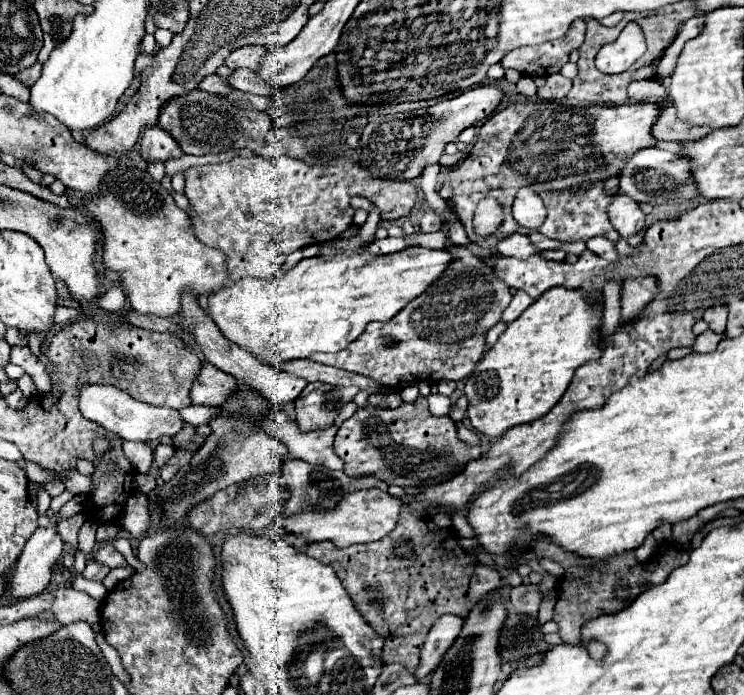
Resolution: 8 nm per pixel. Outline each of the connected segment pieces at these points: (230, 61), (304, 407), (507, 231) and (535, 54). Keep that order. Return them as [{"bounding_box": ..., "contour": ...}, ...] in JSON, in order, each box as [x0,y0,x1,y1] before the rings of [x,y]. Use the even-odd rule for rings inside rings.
[{"bounding_box":[224,45,266,71],"contour":[[[260,45],[240,47],[240,49],[232,51],[232,53],[226,57],[224,65],[230,67],[230,69],[246,67],[246,69],[250,69],[250,71],[258,71],[258,69],[260,69],[260,59],[262,59],[264,53],[266,53],[266,49],[260,47]]]},{"bounding_box":[296,383,336,431],"contour":[[[310,383],[300,397],[296,399],[296,423],[302,431],[316,431],[316,429],[326,429],[330,425],[334,425],[336,415],[332,413],[334,407],[332,405],[332,397],[336,391],[326,389],[326,385],[318,385],[318,383]],[[328,405],[328,413],[326,411]]]},{"bounding_box":[500,205,530,239],"contour":[[[504,205],[504,215],[506,215],[506,219],[504,219],[504,225],[502,225],[502,229],[500,229],[502,239],[506,239],[506,237],[510,237],[510,235],[514,235],[514,233],[522,233],[522,235],[528,235],[528,233],[530,233],[528,229],[520,227],[520,225],[514,221],[514,217],[512,217],[512,205]]]},{"bounding_box":[502,19,586,77],"contour":[[[578,19],[572,23],[572,27],[562,39],[538,45],[536,51],[514,49],[512,53],[506,55],[506,59],[502,59],[502,67],[506,69],[512,67],[518,69],[522,75],[532,75],[532,77],[546,77],[558,73],[562,65],[568,61],[570,53],[584,43],[584,35],[586,35],[586,21]]]}]

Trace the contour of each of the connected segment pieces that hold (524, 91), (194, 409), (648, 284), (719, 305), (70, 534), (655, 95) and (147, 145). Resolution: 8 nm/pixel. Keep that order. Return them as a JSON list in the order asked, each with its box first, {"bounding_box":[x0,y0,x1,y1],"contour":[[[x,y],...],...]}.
[{"bounding_box":[516,77,538,99],"contour":[[[522,77],[516,87],[518,87],[518,93],[520,93],[520,95],[524,95],[524,97],[528,97],[528,99],[536,97],[538,87],[534,85],[534,79],[532,79],[532,77]]]},{"bounding_box":[180,405,220,427],"contour":[[[190,405],[180,409],[180,415],[184,417],[184,421],[194,427],[210,423],[212,417],[216,417],[216,413],[220,413],[220,407],[210,407],[210,405]]]},{"bounding_box":[622,277,658,319],"contour":[[[654,277],[630,279],[622,283],[622,317],[630,319],[644,309],[652,301],[658,291],[658,283]]]},{"bounding_box":[704,301,728,335],"contour":[[[716,301],[712,307],[704,311],[704,321],[710,325],[712,331],[720,335],[726,331],[726,317],[728,317],[728,307],[724,305],[724,301]]]},{"bounding_box":[56,513,84,547],"contour":[[[78,513],[76,517],[72,519],[64,519],[64,521],[58,521],[56,523],[56,531],[58,535],[62,537],[62,541],[70,547],[76,547],[78,545],[78,531],[84,523],[84,513]]]},{"bounding_box":[627,79,667,102],"contour":[[[644,79],[632,81],[627,93],[631,100],[637,102],[654,102],[659,98],[664,98],[667,95],[667,89],[663,84],[654,80]]]},{"bounding_box":[140,125,184,161],"contour":[[[154,125],[142,131],[140,153],[146,161],[168,161],[184,155],[176,139],[168,131],[160,129],[160,125]]]}]

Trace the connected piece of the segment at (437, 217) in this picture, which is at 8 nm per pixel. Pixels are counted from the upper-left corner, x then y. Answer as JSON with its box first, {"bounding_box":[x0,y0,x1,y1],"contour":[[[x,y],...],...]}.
{"bounding_box":[420,211,444,233],"contour":[[[436,211],[424,213],[424,217],[420,221],[420,233],[432,233],[442,227],[444,227],[444,217],[440,213],[436,213]]]}

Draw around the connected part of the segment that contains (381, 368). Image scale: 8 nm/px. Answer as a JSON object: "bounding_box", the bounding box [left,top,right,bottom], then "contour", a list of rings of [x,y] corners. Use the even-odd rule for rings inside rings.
{"bounding_box":[310,249,512,389],"contour":[[[464,249],[462,253],[454,253],[454,257],[468,259],[452,261],[444,273],[462,275],[442,275],[438,281],[434,281],[422,295],[410,301],[418,309],[410,309],[410,313],[408,309],[402,309],[386,323],[370,323],[366,331],[348,345],[348,349],[336,355],[314,353],[310,359],[344,371],[360,373],[380,381],[382,385],[400,389],[422,379],[460,381],[470,375],[486,351],[484,339],[488,329],[500,321],[502,311],[508,307],[512,295],[510,287],[504,285],[496,277],[496,273],[492,273],[492,267],[480,257],[472,255],[468,249]],[[438,285],[454,287],[440,289]]]}

